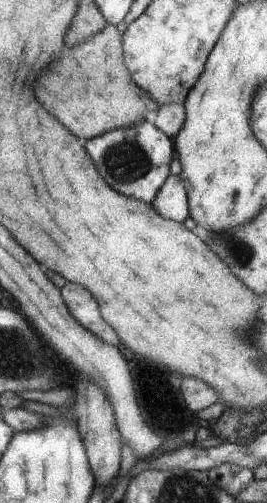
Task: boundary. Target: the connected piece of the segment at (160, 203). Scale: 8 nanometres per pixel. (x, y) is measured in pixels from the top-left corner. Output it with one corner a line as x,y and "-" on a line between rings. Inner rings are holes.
170,174
150,205
162,217
178,222
186,221
190,217
190,212
187,191
182,178
179,175

